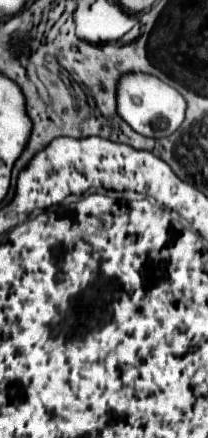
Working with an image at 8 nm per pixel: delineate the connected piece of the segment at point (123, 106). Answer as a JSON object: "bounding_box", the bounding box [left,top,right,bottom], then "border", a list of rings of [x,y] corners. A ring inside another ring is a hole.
{"bounding_box":[117,72,185,138],"border":[[[131,72],[123,74],[117,82],[117,112],[135,132],[149,138],[165,138],[181,126],[185,118],[185,100],[175,88],[167,86],[157,76],[145,72]]]}

